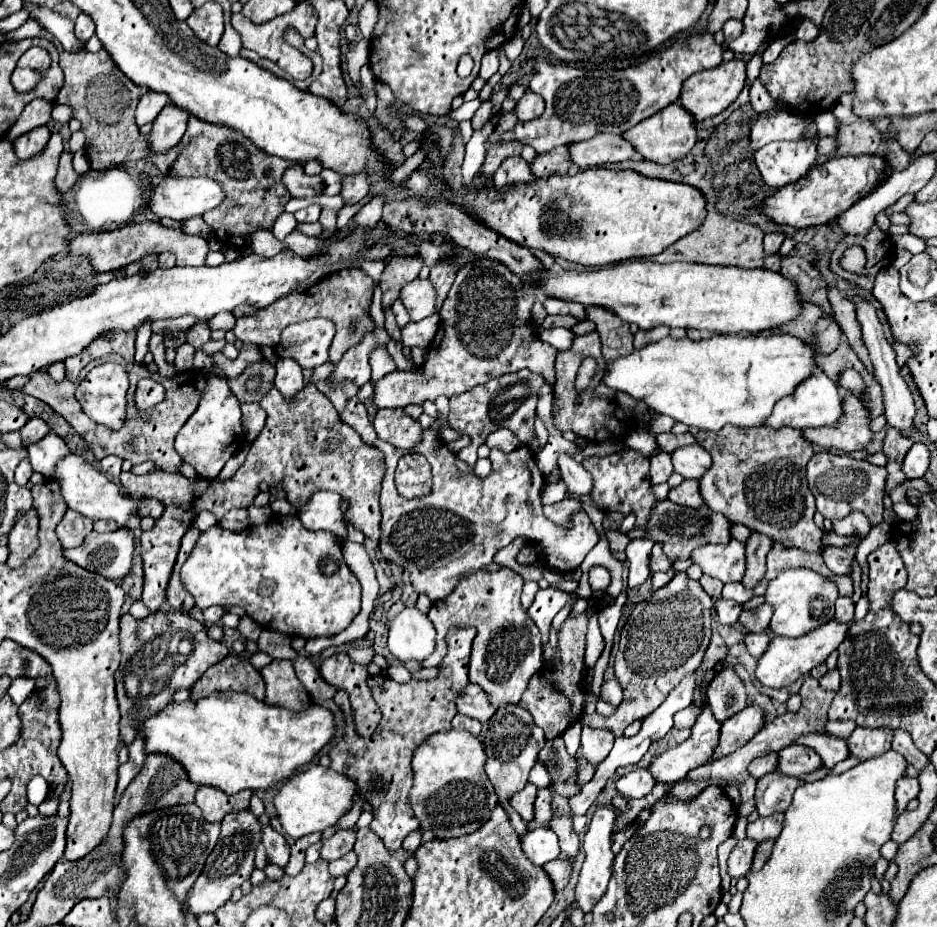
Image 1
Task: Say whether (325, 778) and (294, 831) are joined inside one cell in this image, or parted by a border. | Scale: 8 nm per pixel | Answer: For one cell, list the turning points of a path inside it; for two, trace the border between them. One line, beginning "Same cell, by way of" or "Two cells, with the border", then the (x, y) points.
Same cell, by way of (297, 818)

